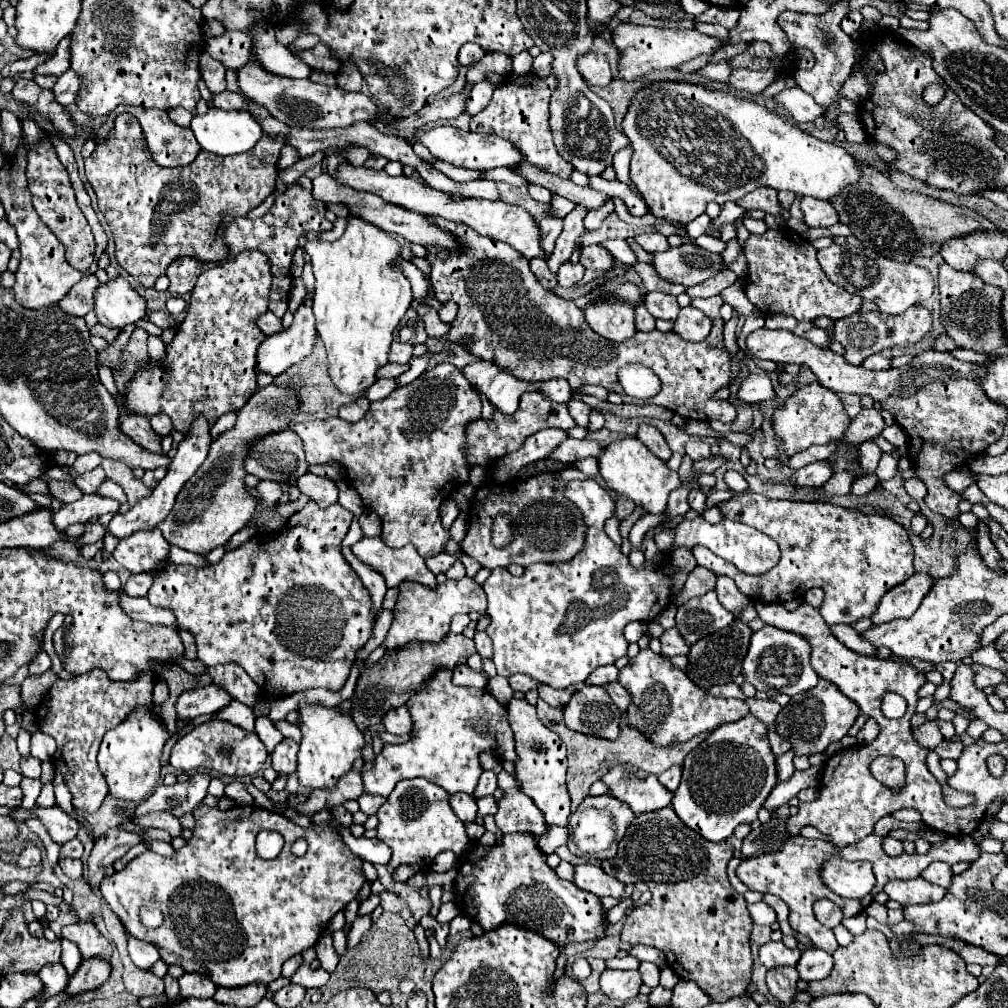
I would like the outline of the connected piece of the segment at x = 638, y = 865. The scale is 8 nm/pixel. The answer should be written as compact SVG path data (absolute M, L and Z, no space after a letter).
M668 806L668 808L662 808L662 810L656 810L656 812L646 812L646 814L640 814L634 818L634 822L626 828L626 834L624 838L618 842L618 854L610 860L602 860L600 866L602 870L608 874L608 876L614 876L616 880L620 880L622 884L636 884L636 882L644 882L650 892L652 892L652 900L644 906L638 906L634 908L634 912L626 918L626 924L622 926L622 932L620 932L620 940L622 942L628 942L628 944L646 944L646 946L654 946L658 950L662 950L666 954L666 960L668 960L668 966L684 980L694 980L708 996L712 1002L726 1002L734 996L740 996L740 994L746 994L746 984L748 980L752 978L752 954L750 954L750 944L748 944L748 936L750 936L750 930L752 930L752 918L748 914L748 908L746 908L746 900L742 894L738 894L730 880L728 880L728 874L726 874L726 866L730 862L730 858L734 856L734 850L732 850L732 844L728 842L710 842L706 838L702 838L700 834L696 834L692 828L684 826L684 822L676 816L674 808Z

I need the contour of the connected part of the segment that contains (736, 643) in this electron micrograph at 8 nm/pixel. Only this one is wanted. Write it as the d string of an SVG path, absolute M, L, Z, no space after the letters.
M734 620L728 628L714 632L714 634L708 634L702 640L698 640L696 644L692 644L690 654L688 654L688 668L686 668L688 678L704 690L708 690L716 684L732 682L742 670L742 660L748 652L750 636L752 636L752 630L744 622Z

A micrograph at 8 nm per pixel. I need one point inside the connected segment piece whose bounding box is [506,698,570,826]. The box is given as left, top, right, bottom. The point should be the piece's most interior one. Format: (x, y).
(541, 766)

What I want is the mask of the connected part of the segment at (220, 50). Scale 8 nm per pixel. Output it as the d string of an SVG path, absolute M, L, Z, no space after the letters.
M224 32L224 36L210 38L206 44L206 52L220 60L226 68L236 70L250 60L252 40L246 32Z

